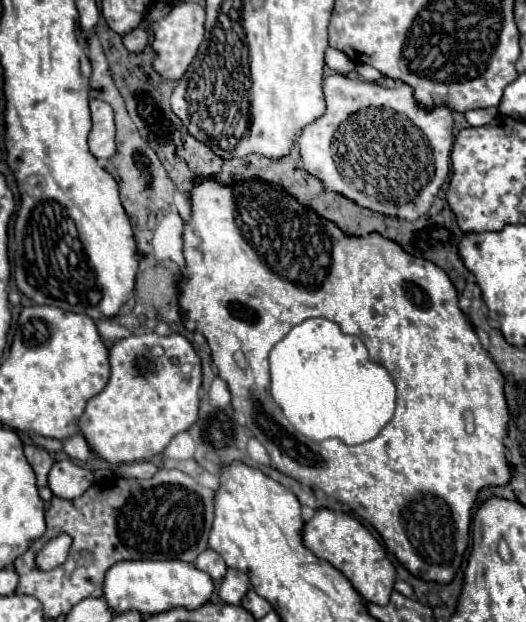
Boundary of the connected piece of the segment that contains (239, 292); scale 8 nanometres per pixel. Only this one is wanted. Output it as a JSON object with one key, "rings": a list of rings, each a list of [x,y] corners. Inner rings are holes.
{"rings":[[[210,175],[206,179],[202,179],[200,183],[194,183],[194,187],[190,191],[190,219],[184,223],[182,241],[184,241],[184,259],[186,259],[186,277],[180,277],[180,283],[178,283],[178,303],[180,303],[180,315],[184,319],[182,323],[188,331],[190,331],[190,327],[194,327],[194,331],[200,331],[206,337],[206,341],[212,349],[212,361],[218,369],[218,375],[228,383],[228,389],[232,393],[232,407],[246,417],[246,427],[266,447],[266,451],[270,455],[270,465],[274,469],[278,469],[280,473],[296,479],[302,485],[308,485],[312,489],[320,489],[324,495],[338,499],[342,503],[348,503],[358,517],[366,519],[380,533],[388,551],[394,553],[396,559],[400,563],[404,563],[404,567],[412,575],[422,577],[426,581],[448,583],[454,577],[456,569],[460,567],[462,555],[469,546],[470,511],[472,511],[478,489],[484,485],[504,485],[506,481],[510,481],[510,467],[508,467],[508,461],[504,455],[506,447],[502,443],[506,437],[506,421],[508,421],[506,399],[502,393],[502,373],[498,371],[498,367],[494,365],[490,355],[482,349],[474,327],[468,323],[468,319],[460,311],[458,295],[456,295],[456,289],[450,283],[448,275],[438,265],[434,265],[426,259],[408,255],[396,241],[386,239],[380,233],[370,233],[364,237],[346,235],[334,221],[324,219],[314,209],[300,203],[296,197],[288,195],[282,189],[276,189],[272,183],[266,183],[258,177],[234,181],[232,185],[226,185],[226,183],[218,181],[214,175]],[[310,317],[326,317],[326,319],[338,323],[344,333],[358,335],[362,339],[362,343],[366,345],[366,349],[370,351],[370,359],[378,361],[380,365],[390,369],[390,375],[394,377],[394,383],[398,389],[396,413],[394,413],[392,421],[380,431],[380,435],[374,437],[372,441],[366,441],[366,443],[354,445],[354,447],[348,447],[338,439],[326,439],[322,443],[314,443],[306,437],[300,437],[300,433],[282,415],[280,405],[270,399],[272,395],[270,395],[270,375],[268,375],[268,353],[294,325],[306,321]],[[466,409],[472,415],[472,431],[466,429],[466,421],[464,421]]]}

